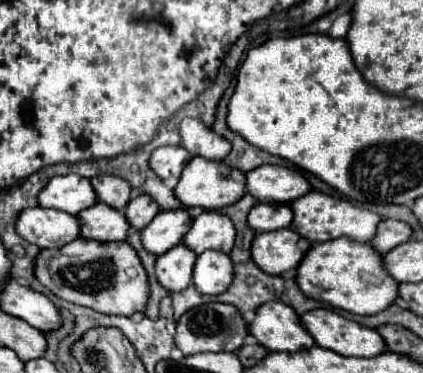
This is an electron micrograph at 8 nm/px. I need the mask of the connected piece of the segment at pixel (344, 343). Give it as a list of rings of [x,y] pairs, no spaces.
[[[314,309],[300,317],[302,327],[312,339],[338,355],[346,357],[376,357],[384,351],[384,339],[376,329],[348,321],[332,309]]]

